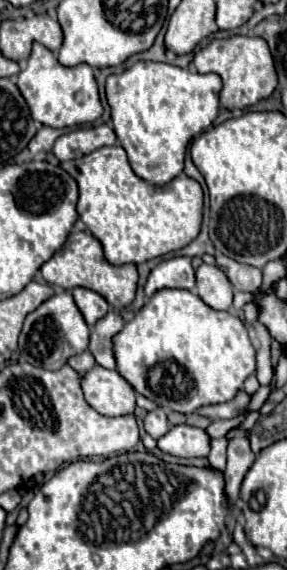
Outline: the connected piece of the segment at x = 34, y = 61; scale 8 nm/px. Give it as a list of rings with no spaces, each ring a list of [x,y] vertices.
[[[41,43],[33,45],[33,51],[27,59],[27,67],[19,71],[17,77],[19,77],[17,87],[29,105],[31,117],[41,125],[57,127],[57,129],[75,127],[75,125],[91,123],[99,119],[103,113],[103,105],[99,99],[99,91],[91,67],[87,63],[75,67],[59,65],[53,51],[49,51]]]

